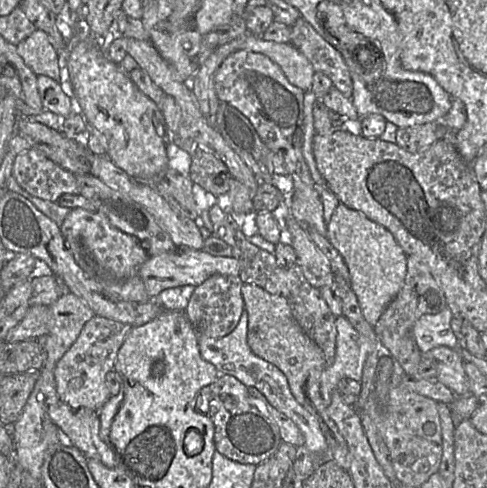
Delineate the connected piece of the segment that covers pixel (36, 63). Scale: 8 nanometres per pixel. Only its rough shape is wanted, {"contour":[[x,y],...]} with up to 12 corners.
{"contour":[[44,31],[16,48],[36,75],[59,81],[63,60]]}

